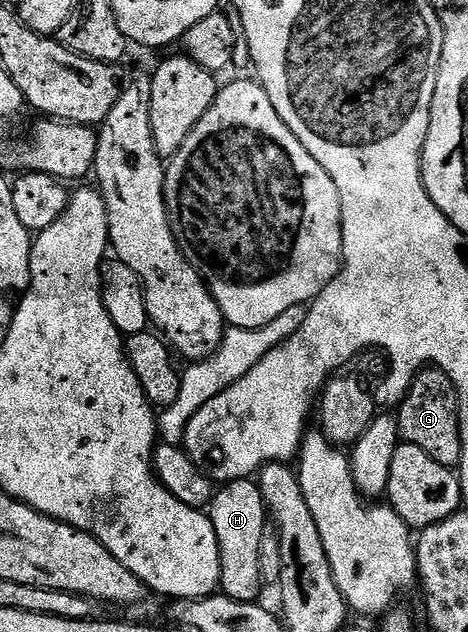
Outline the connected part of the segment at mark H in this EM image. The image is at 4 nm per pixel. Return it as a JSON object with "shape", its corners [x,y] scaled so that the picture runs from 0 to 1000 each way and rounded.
{"shape":[[[513,756],[474,767],[442,807],[468,854],[472,875],[470,932],[489,946],[513,953],[549,953],[556,948],[562,922],[558,919],[558,881],[553,861],[571,835],[566,793],[547,761]]]}

